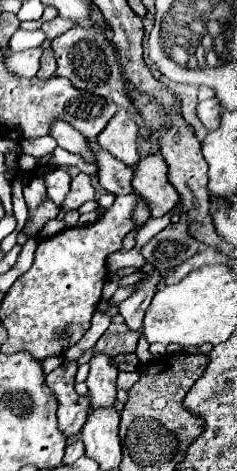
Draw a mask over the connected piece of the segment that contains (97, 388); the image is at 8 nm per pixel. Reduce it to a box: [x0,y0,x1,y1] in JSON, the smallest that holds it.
[85,354,117,412]

